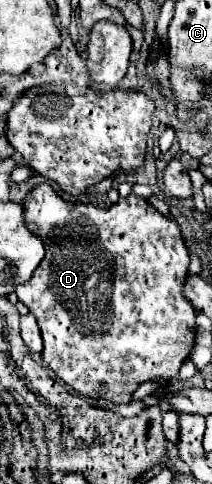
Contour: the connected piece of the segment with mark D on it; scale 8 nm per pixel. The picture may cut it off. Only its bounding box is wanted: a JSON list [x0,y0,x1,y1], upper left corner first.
[16,183,196,403]

